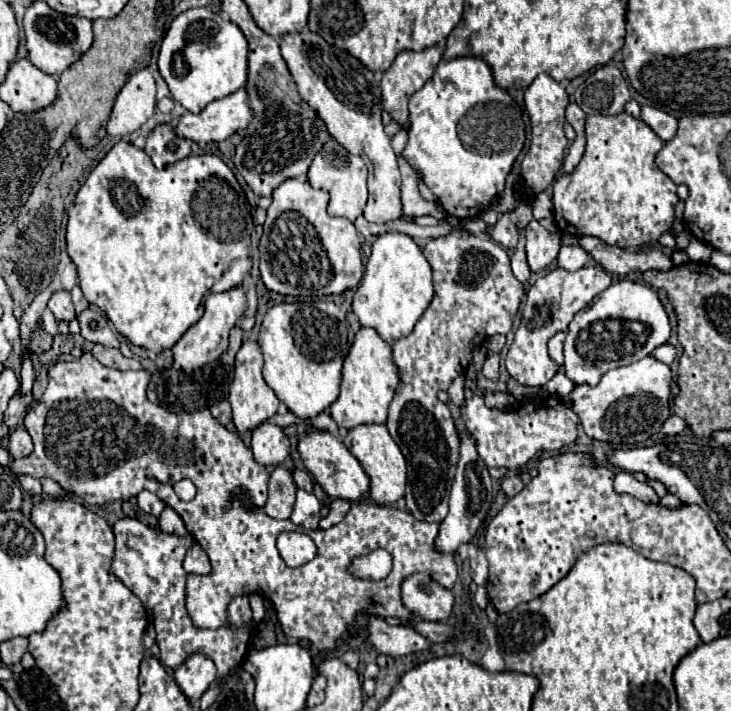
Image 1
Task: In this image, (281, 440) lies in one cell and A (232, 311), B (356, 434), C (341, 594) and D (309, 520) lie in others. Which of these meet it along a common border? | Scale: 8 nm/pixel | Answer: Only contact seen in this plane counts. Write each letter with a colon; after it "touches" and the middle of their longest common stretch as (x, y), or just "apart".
A: apart
B: apart
C: touches (256, 460)
D: apart

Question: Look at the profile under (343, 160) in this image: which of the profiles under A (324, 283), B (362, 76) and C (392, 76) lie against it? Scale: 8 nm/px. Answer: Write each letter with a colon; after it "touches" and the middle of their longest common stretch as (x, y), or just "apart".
A: touches (328, 201)
B: touches (364, 163)
C: apart

